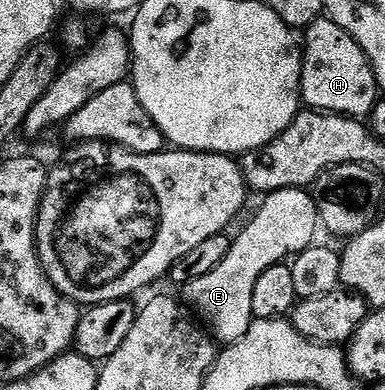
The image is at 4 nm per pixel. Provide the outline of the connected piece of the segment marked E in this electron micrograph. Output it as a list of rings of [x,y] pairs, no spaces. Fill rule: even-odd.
[[[300,187],[280,189],[269,192],[263,199],[266,200],[262,208],[251,217],[250,224],[238,236],[233,236],[224,261],[203,270],[206,272],[195,279],[193,276],[181,288],[186,298],[185,306],[194,310],[203,319],[198,318],[203,324],[210,323],[209,334],[222,345],[240,341],[254,322],[252,292],[256,290],[256,281],[260,281],[260,273],[315,246],[314,234],[320,231],[318,210],[309,190]]]

